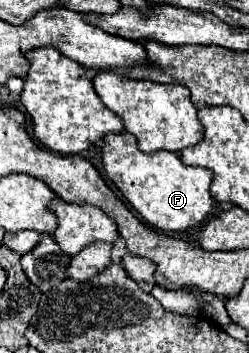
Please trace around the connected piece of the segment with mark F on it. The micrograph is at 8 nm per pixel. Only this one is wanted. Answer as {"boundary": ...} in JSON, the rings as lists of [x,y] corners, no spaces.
{"boundary":[[[130,132],[104,136],[102,162],[108,178],[118,186],[124,198],[138,210],[138,214],[150,226],[164,232],[184,232],[186,228],[202,226],[214,210],[210,196],[212,172],[208,168],[194,168],[182,164],[174,152],[146,154],[138,148],[138,140]]]}

